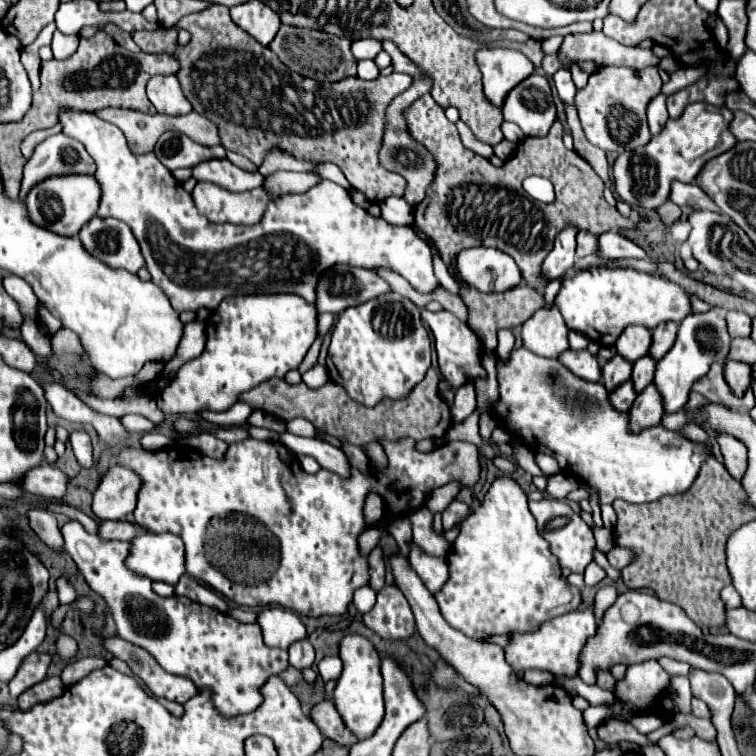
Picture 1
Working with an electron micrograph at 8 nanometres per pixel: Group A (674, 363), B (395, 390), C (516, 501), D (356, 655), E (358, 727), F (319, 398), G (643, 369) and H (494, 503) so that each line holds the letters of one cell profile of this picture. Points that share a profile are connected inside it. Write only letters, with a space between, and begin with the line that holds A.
A
B
C H
D E
F
G

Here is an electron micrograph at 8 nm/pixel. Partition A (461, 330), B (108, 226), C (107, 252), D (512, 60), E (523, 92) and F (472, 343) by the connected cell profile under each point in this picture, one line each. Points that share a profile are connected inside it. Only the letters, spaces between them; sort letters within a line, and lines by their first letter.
A F
B C
D
E

